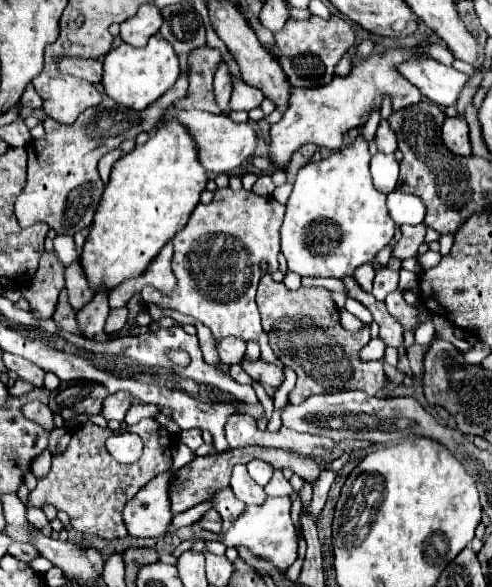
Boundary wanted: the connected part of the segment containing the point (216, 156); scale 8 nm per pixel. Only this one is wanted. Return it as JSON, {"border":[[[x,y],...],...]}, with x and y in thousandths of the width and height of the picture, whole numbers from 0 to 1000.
{"border":[[[343,189],[343,196],[335,196],[335,203],[368,203],[376,206],[376,213],[384,216],[384,227],[400,237],[404,257],[409,257],[409,278],[413,284],[433,295],[470,295],[478,288],[486,288],[494,278],[502,278],[506,271],[518,267],[522,261],[522,230],[510,210],[478,210],[470,206],[461,196],[433,196],[421,189]]]}

